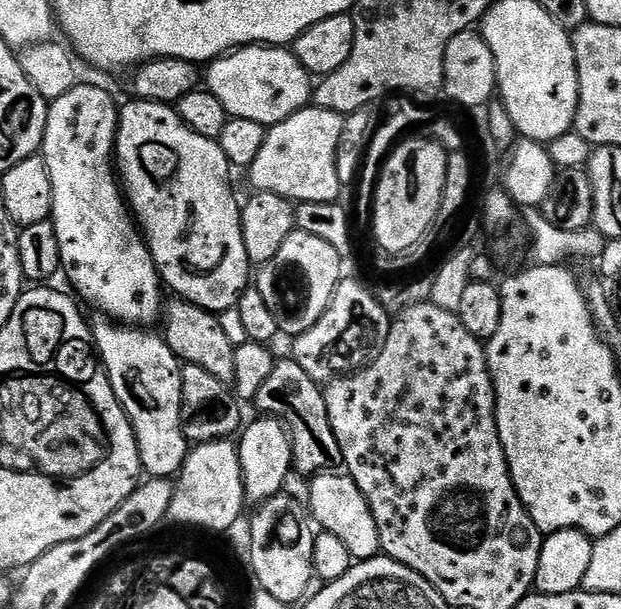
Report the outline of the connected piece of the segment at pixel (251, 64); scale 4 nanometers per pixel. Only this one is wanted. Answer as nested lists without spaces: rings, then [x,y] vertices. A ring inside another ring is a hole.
[[[266,44],[236,48],[214,59],[206,70],[206,89],[221,100],[230,117],[257,120],[257,124],[268,128],[293,116],[313,98],[312,75],[287,48]]]

